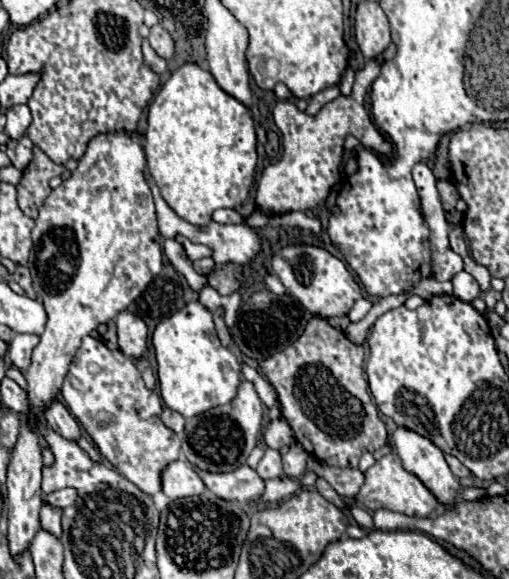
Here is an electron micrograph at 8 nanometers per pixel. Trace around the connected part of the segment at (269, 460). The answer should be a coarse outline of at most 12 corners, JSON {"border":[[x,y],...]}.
{"border":[[265,450],[259,466],[259,476],[277,478],[283,474],[281,452]]}

